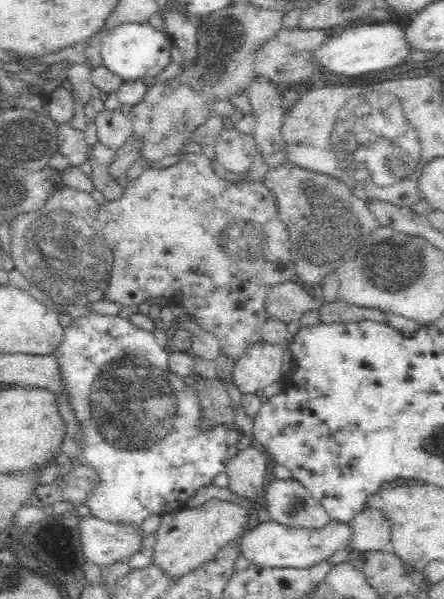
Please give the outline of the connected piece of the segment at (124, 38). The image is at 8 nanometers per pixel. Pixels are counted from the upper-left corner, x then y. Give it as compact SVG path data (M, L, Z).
M148 21L145 22L123 22L100 36L99 50L102 65L113 75L125 81L142 80L147 85L147 80L155 78L159 72L171 62L172 43L165 32L161 32L153 27Z

